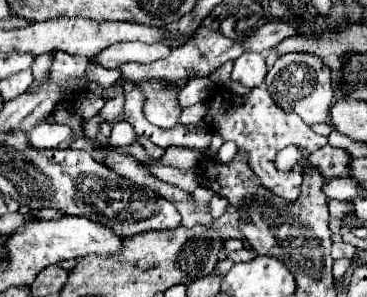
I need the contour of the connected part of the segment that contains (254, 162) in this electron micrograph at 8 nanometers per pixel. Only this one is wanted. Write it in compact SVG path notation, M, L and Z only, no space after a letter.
M254 88L252 94L244 96L244 98L238 98L230 92L216 92L208 100L208 114L204 116L204 122L212 124L224 140L236 142L238 150L248 152L250 154L250 168L254 170L254 174L262 180L262 184L268 190L272 190L274 194L278 194L280 198L284 198L288 202L292 202L300 196L302 174L300 172L280 172L274 166L276 154L286 146L300 146L307 150L318 150L328 144L326 136L318 136L316 132L312 132L312 128L300 116L276 106L272 96L262 88Z

